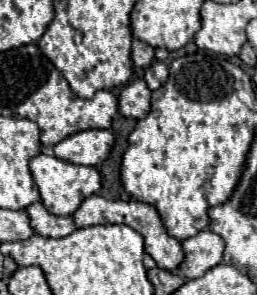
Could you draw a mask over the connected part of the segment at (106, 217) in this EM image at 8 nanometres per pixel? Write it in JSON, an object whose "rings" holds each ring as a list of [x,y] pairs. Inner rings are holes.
{"rings":[[[92,195],[88,199],[82,201],[82,205],[78,207],[78,211],[74,213],[74,223],[76,227],[90,227],[90,225],[106,225],[106,223],[124,223],[128,227],[132,227],[134,231],[138,231],[144,237],[144,249],[146,253],[156,261],[156,265],[160,269],[166,271],[174,271],[180,267],[180,261],[184,261],[184,249],[182,243],[174,237],[168,235],[160,215],[156,213],[156,209],[152,205],[140,203],[136,199],[132,201],[108,201],[102,199],[100,195]]]}

